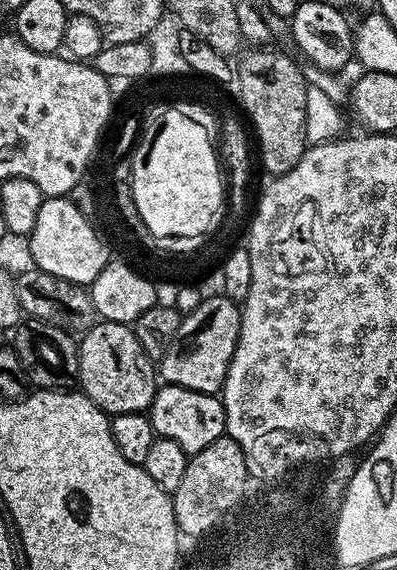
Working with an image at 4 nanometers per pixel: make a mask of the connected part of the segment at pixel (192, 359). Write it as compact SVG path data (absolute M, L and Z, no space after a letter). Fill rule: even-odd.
M217 294L202 299L201 305L182 319L179 330L165 352L165 357L159 362L159 376L164 383L183 386L187 390L217 394L224 389L225 375L229 369L231 358L235 354L235 346L241 329L241 310L236 303L229 300L224 294Z

